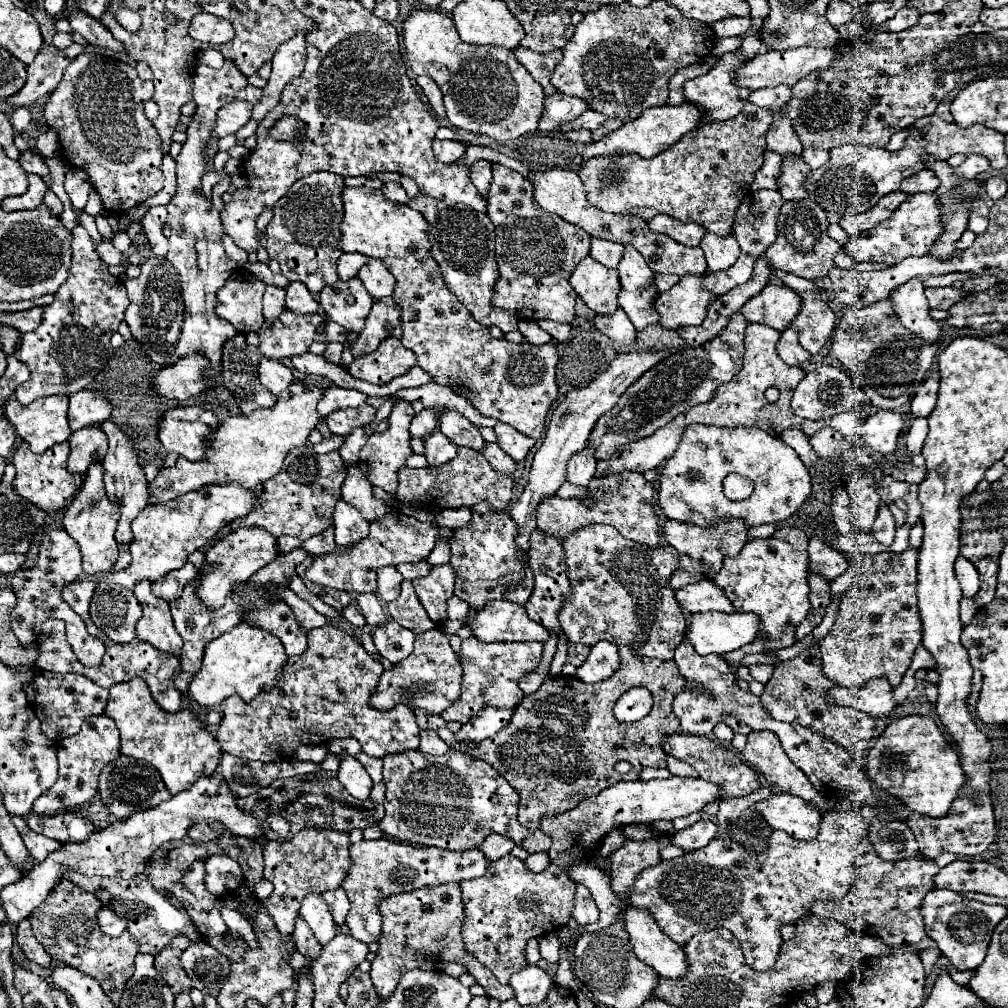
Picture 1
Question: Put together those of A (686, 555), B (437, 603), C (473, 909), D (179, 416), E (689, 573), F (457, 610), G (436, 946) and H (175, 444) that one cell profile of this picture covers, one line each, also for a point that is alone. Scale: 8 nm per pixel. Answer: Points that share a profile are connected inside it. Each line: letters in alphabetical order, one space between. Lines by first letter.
A E
B
C
D H
F
G

